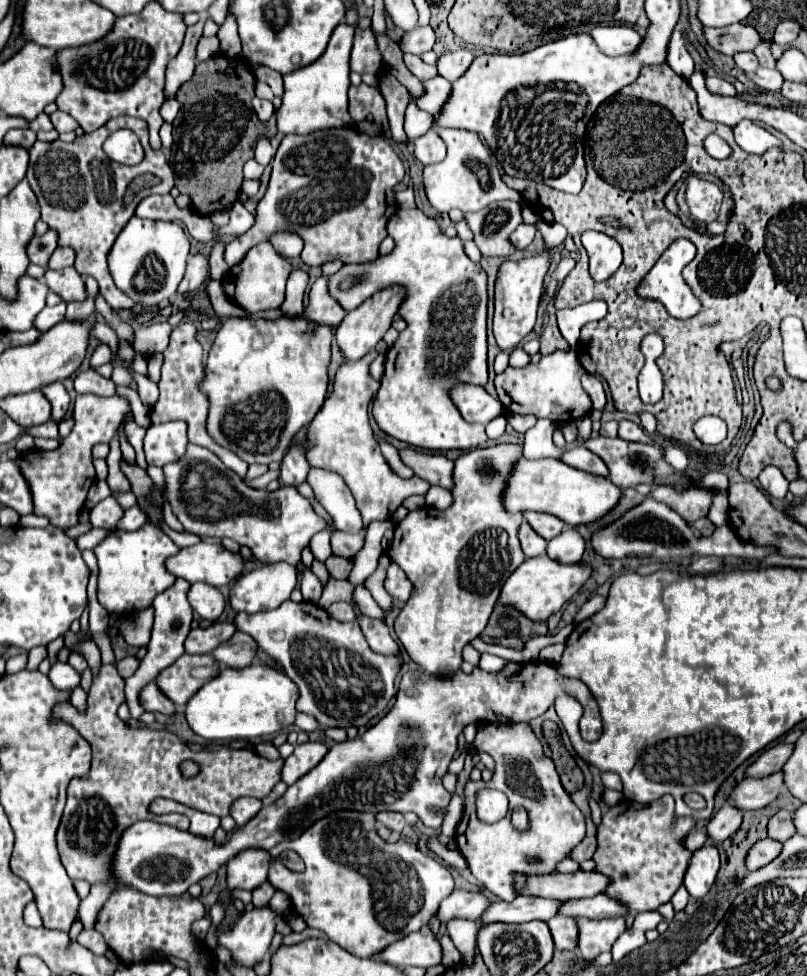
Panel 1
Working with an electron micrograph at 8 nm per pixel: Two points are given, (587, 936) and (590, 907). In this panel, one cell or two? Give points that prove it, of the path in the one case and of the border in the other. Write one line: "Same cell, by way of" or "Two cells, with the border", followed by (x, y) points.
Two cells, with the border (575, 918), (586, 917), (591, 919), (608, 919), (619, 916), (624, 917), (625, 919)

